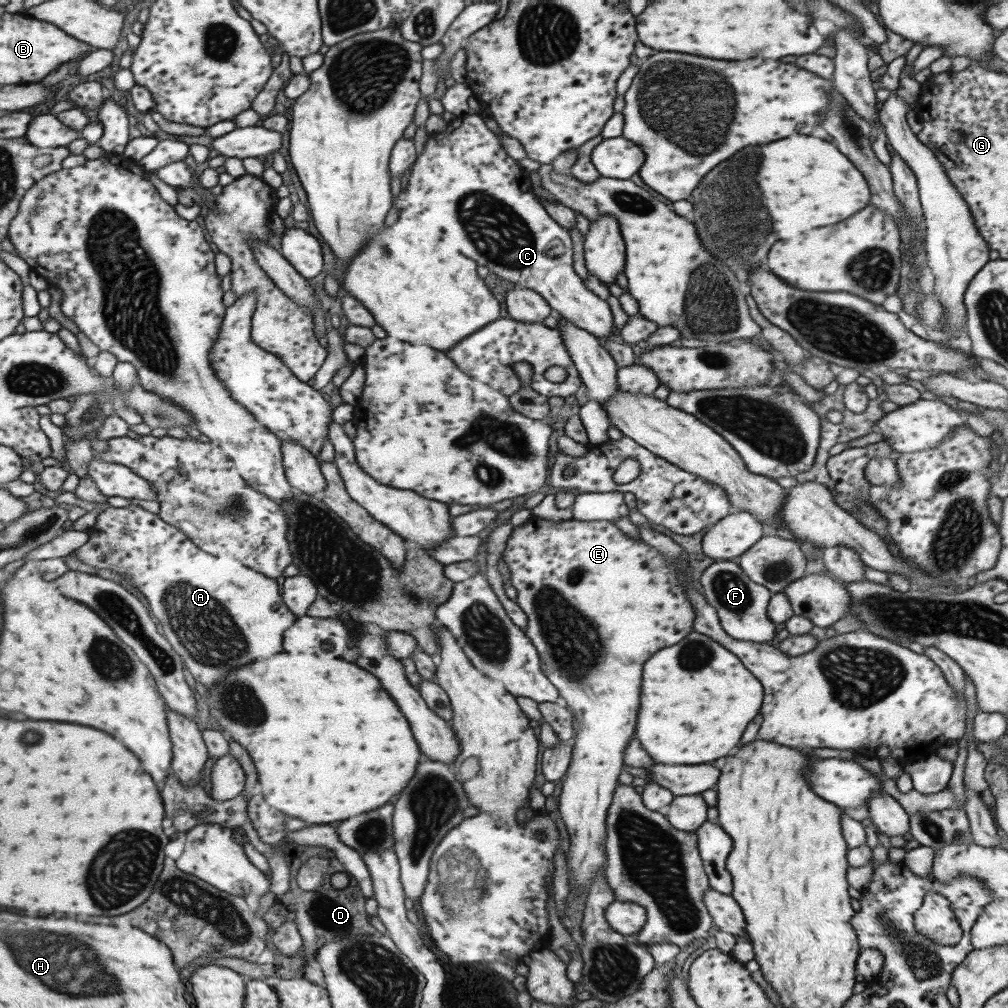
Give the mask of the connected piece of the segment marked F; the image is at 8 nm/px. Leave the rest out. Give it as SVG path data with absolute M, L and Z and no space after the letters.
M715 560L702 571L697 582L703 588L704 599L716 612L720 627L727 636L734 640L771 645L776 636L776 624L767 617L771 592L762 584L749 580L737 565L737 560Z

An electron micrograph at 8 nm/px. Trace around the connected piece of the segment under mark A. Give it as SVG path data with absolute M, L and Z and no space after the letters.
M128 505L121 508L105 508L96 516L95 523L89 528L89 533L89 540L79 546L79 548L76 548L75 557L81 562L93 566L93 568L111 570L119 574L121 578L123 578L123 575L126 576L125 580L128 579L129 584L136 587L139 592L145 596L149 603L151 616L157 620L159 626L161 626L163 636L171 645L171 648L180 656L187 670L189 670L187 675L192 681L197 681L204 686L211 686L211 684L215 684L217 680L221 680L225 674L229 674L231 670L239 668L241 664L251 664L251 662L257 660L257 658L269 658L269 656L279 654L279 652L283 650L283 648L281 648L283 632L295 622L296 616L283 604L281 595L279 594L279 586L275 583L275 579L267 578L259 572L249 570L249 568L241 566L241 564L237 564L237 562L231 564L231 560L219 560L219 558L215 558L215 556L209 556L209 554L201 552L179 529L163 522L156 514L148 512L138 505Z

